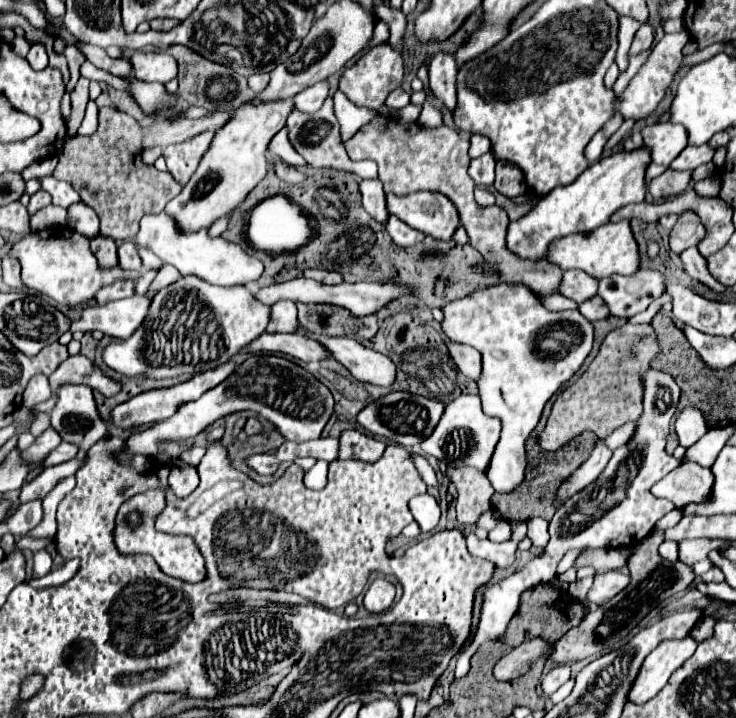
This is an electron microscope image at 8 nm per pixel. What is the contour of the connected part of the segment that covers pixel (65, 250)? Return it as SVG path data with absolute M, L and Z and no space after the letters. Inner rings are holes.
M65 226L45 228L37 232L25 234L9 252L11 258L21 264L21 280L27 288L33 288L63 306L79 306L91 298L95 298L101 286L113 284L117 280L137 280L141 272L123 270L121 266L101 268L95 254L89 248L89 240Z

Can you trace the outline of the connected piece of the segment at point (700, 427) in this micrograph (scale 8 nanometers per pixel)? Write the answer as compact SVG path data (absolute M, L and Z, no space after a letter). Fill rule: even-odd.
M689 406L679 414L679 418L675 422L675 430L677 430L677 436L679 436L679 444L689 448L701 436L705 436L709 432L709 424L705 422L703 414L697 408Z

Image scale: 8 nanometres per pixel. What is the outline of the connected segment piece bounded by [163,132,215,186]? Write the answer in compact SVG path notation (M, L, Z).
M201 132L199 136L185 140L181 144L171 144L163 150L163 156L167 160L167 170L173 174L173 178L185 186L189 178L195 174L203 154L209 150L211 142L215 138L215 132Z

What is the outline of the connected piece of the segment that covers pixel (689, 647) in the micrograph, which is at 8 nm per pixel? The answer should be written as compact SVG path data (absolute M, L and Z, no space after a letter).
M691 636L683 640L665 640L657 650L653 650L637 676L637 682L633 684L633 690L629 692L631 702L647 702L653 698L669 680L669 676L695 652L697 644Z

